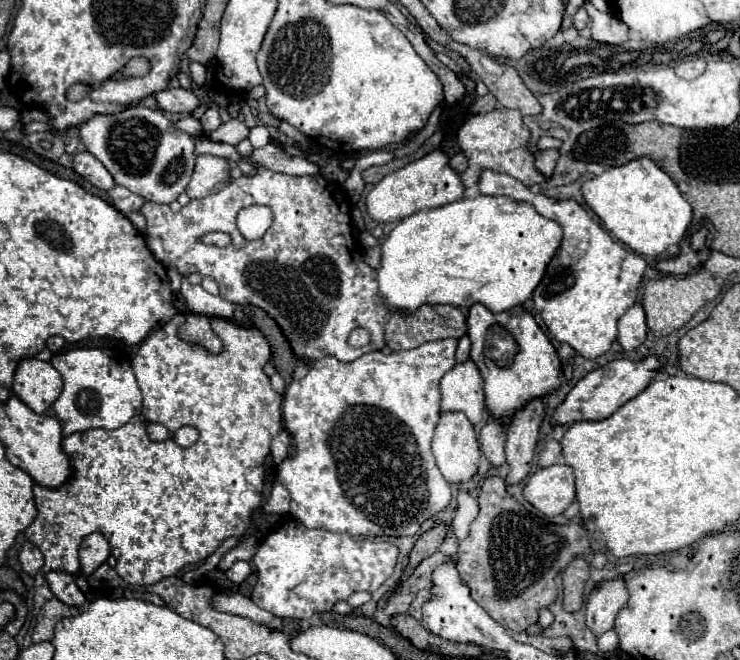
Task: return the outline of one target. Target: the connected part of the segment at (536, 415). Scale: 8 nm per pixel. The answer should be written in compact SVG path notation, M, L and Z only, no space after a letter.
M532 400L512 418L508 426L508 440L506 440L506 462L510 466L510 472L506 476L508 486L522 482L530 474L540 424L544 418L542 414L544 414L542 402Z

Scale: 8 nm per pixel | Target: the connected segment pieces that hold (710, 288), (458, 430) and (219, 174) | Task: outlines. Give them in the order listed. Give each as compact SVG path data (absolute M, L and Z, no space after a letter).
M700 268L694 274L686 274L686 276L666 276L666 278L660 278L660 280L650 280L644 288L644 298L642 298L648 328L658 338L668 336L670 332L684 326L702 306L706 306L708 302L718 298L720 292L722 292L722 286L704 268Z
M448 412L448 414L440 416L440 422L436 426L434 440L432 440L432 452L436 456L440 472L444 474L444 478L450 484L468 482L478 472L480 444L478 444L478 438L476 438L476 432L474 432L470 420L464 414L460 414L460 412Z
M198 156L196 168L186 188L190 198L204 198L208 194L220 192L230 182L230 166L218 156Z

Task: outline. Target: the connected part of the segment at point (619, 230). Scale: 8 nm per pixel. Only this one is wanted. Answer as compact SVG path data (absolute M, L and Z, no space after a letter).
M636 158L586 180L582 194L604 226L642 256L660 256L670 244L678 244L692 222L692 206L682 198L672 178L650 158Z

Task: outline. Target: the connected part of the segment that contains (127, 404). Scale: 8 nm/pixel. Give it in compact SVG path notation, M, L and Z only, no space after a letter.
M74 348L66 354L56 354L50 364L64 378L64 390L50 406L50 414L62 424L62 436L90 428L114 430L142 412L142 392L134 378L130 360L116 358L116 354L100 348Z

